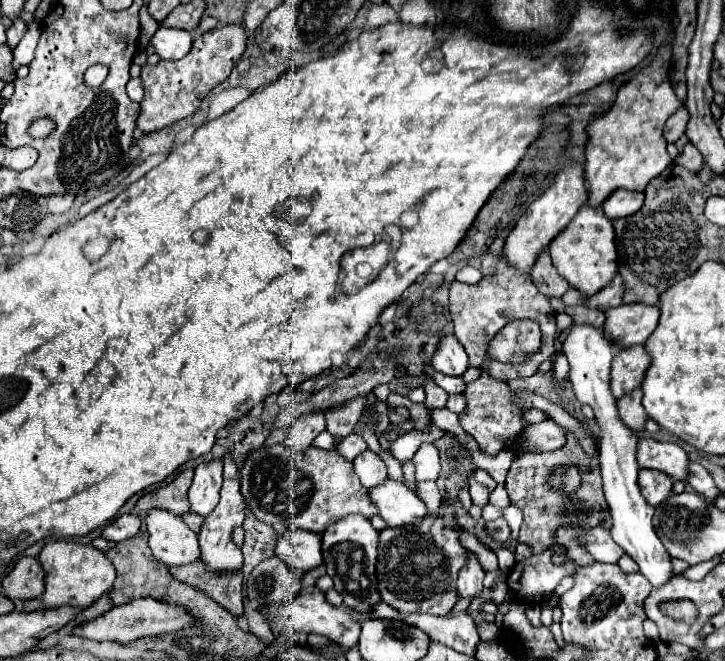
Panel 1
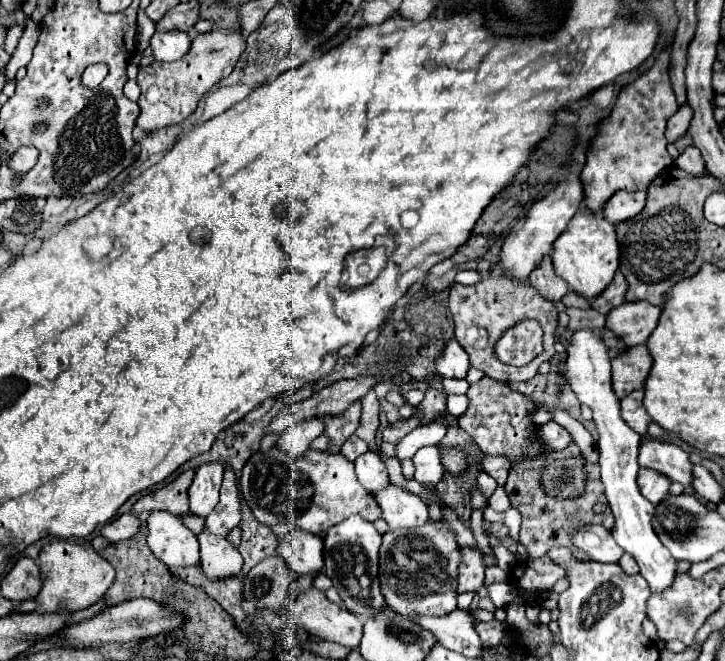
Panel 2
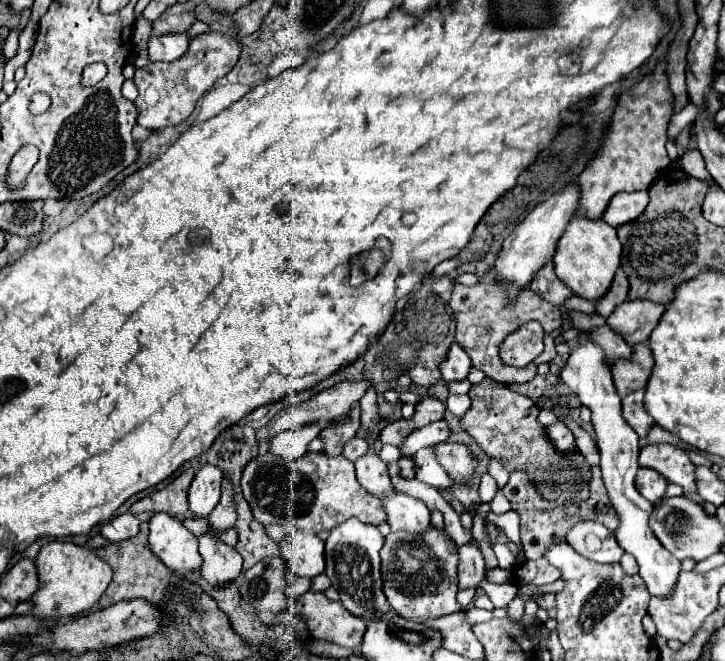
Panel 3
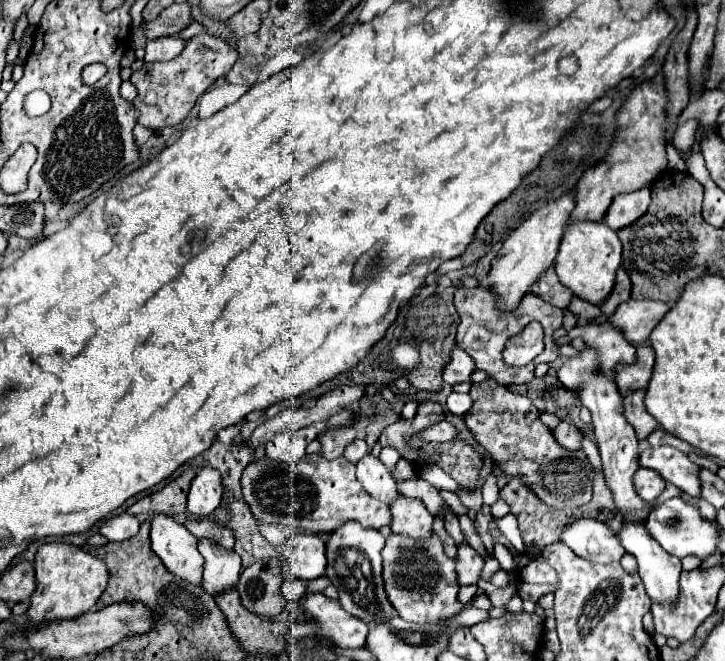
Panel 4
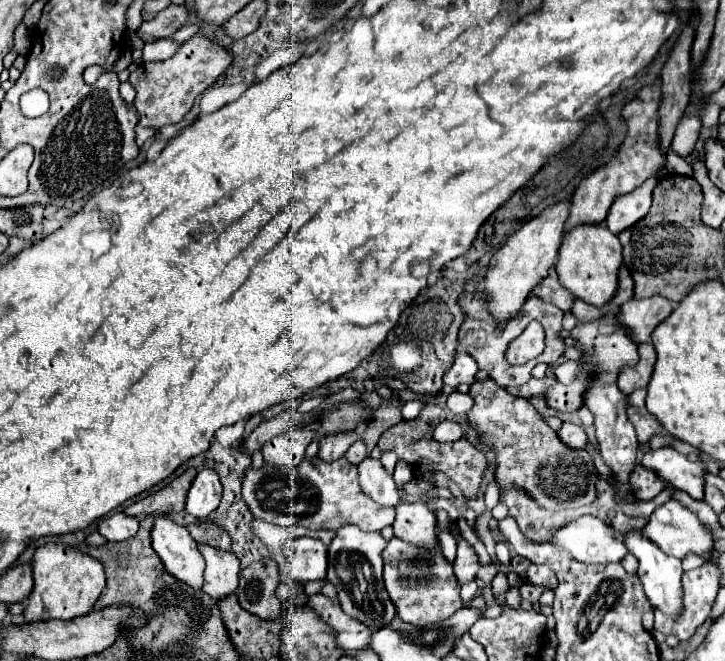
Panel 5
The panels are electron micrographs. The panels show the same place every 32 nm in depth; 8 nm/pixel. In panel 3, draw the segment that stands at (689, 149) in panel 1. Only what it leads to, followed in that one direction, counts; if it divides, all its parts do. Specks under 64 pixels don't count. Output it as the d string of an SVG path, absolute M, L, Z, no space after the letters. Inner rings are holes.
M686 150L680 158L678 158L678 164L684 172L688 172L690 176L698 178L698 180L708 180L708 170L704 166L704 158L698 150Z

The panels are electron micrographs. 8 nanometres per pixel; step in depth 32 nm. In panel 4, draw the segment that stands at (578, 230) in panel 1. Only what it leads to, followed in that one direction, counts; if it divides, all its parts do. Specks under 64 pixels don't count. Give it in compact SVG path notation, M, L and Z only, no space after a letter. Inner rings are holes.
M576 220L576 222L568 224L568 228L560 240L554 268L556 268L560 282L566 288L570 288L574 292L574 296L598 306L600 300L604 300L610 294L620 262L622 262L622 244L620 244L616 232L612 228L608 228L608 224Z

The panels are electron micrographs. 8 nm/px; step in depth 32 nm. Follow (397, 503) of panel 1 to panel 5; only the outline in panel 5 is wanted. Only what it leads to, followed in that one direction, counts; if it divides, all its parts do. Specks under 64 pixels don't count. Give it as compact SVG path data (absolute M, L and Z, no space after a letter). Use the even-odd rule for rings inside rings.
M400 500L396 510L396 520L392 524L394 534L422 548L434 548L436 544L436 516L422 502Z

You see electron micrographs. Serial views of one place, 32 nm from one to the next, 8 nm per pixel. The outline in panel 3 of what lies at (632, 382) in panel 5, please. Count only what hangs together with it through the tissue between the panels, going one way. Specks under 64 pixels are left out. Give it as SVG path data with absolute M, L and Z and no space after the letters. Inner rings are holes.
M636 344L632 348L630 358L618 358L612 364L612 378L618 396L624 398L628 396L628 392L644 388L646 380L650 378L652 366L654 366L654 358L648 344Z

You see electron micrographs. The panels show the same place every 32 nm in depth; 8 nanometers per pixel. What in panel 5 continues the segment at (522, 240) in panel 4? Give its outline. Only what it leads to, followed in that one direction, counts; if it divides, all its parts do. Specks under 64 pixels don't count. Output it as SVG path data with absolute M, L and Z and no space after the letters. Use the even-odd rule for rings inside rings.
M570 198L544 208L530 222L524 222L524 226L520 230L516 230L490 260L490 268L486 272L484 294L488 298L488 304L490 304L488 308L490 308L492 316L496 318L496 322L504 322L504 320L516 316L520 312L526 296L532 292L532 288L554 266L558 248L562 242L562 234L564 234L564 224L568 220L568 212L570 212Z

